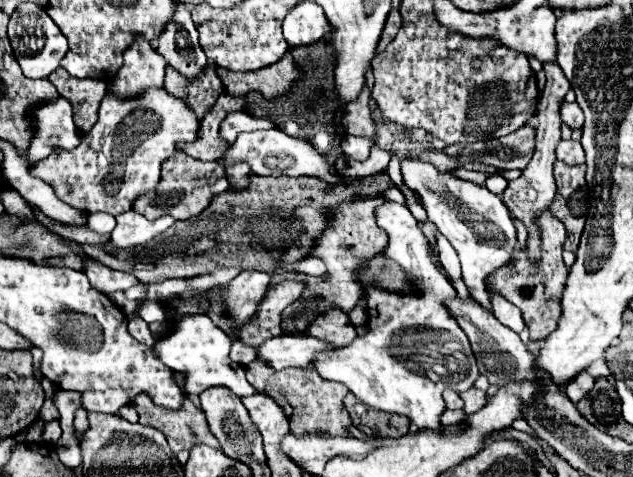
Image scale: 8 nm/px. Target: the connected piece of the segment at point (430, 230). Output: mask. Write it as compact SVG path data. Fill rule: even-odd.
M431 220L419 222L419 228L423 230L423 234L425 234L425 236L427 236L427 240L429 240L429 246L431 246L431 252L433 252L433 260L437 260L437 268L441 268L441 272L445 272L445 278L447 278L447 280L451 280L451 278L449 278L449 274L447 274L447 270L441 266L441 262L439 262L439 258L437 258L437 240L435 240L435 236L437 236L439 228L437 228Z

